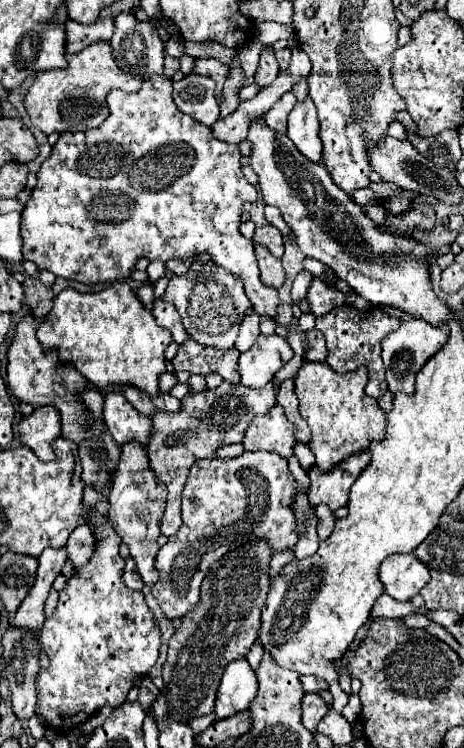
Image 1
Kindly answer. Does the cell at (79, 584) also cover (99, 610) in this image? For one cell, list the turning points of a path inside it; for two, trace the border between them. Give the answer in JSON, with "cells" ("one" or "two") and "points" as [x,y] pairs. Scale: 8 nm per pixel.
{"cells":"one","points":[[89,598]]}

